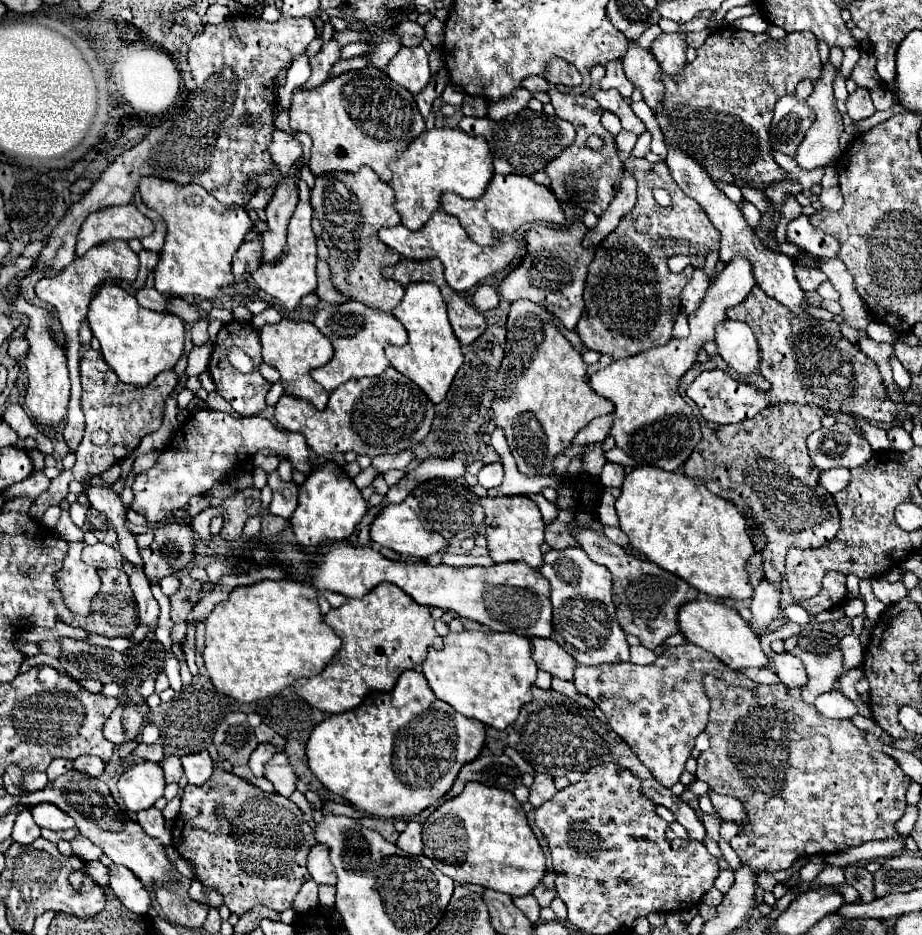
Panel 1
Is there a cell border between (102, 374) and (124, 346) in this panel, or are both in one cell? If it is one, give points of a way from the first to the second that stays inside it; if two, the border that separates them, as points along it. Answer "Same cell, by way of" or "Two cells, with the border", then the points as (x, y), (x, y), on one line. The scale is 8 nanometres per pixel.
Two cells, with the border (100, 352), (105, 362), (109, 364), (111, 370), (117, 375), (117, 378), (125, 384), (140, 387), (148, 386), (161, 372), (173, 369)

